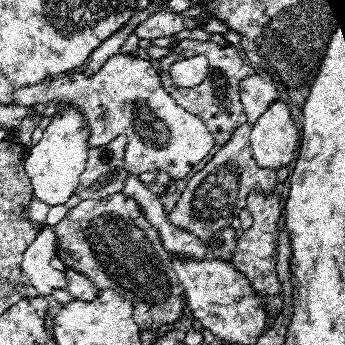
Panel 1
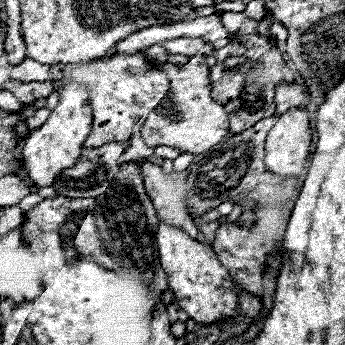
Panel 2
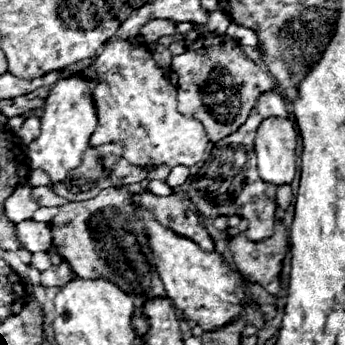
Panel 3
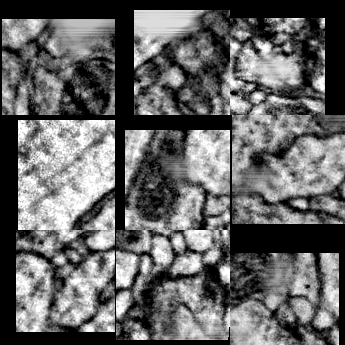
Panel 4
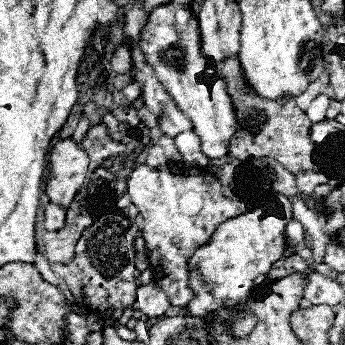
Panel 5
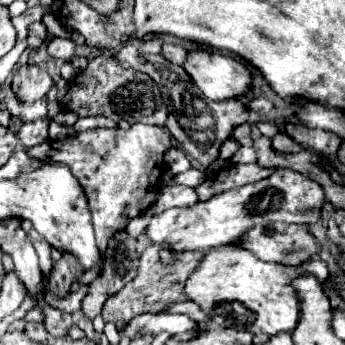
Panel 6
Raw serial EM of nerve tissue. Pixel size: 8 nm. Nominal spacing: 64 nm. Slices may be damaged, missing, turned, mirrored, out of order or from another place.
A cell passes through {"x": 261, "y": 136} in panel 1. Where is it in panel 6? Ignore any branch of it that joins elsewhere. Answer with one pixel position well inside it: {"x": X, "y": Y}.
{"x": 213, "y": 75}

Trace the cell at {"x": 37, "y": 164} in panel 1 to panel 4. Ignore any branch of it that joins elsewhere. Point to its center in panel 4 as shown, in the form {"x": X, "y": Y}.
{"x": 311, "y": 165}

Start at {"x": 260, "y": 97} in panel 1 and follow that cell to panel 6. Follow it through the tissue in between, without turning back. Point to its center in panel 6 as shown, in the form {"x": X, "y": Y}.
{"x": 173, "y": 53}

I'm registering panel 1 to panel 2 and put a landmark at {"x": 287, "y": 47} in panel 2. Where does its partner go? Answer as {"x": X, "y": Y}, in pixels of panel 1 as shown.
{"x": 249, "y": 48}

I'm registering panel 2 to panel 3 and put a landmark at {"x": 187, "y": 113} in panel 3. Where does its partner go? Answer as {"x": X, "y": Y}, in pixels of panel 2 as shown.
{"x": 218, "y": 101}

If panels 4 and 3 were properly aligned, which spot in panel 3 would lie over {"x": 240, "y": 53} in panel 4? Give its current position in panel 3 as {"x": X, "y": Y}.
{"x": 198, "y": 5}

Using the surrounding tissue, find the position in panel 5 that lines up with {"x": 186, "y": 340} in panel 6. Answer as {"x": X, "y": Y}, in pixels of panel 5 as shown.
{"x": 336, "y": 102}

